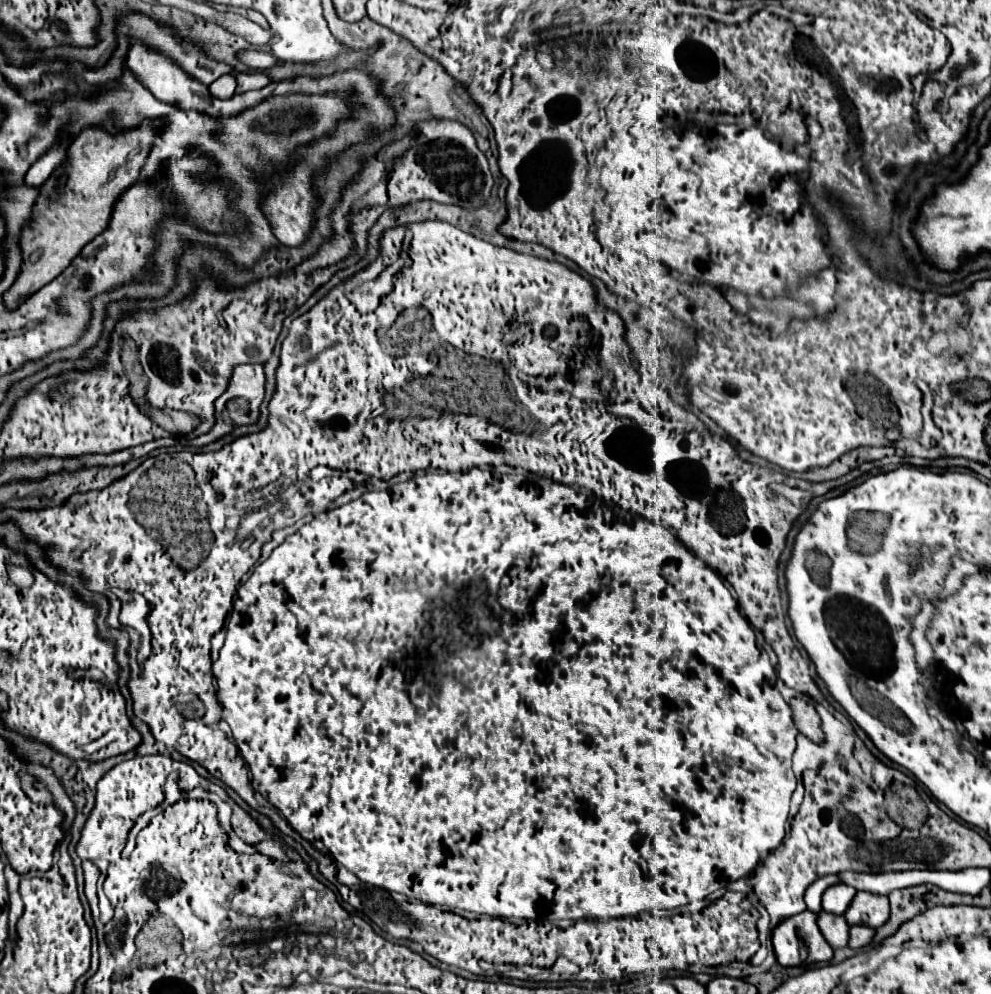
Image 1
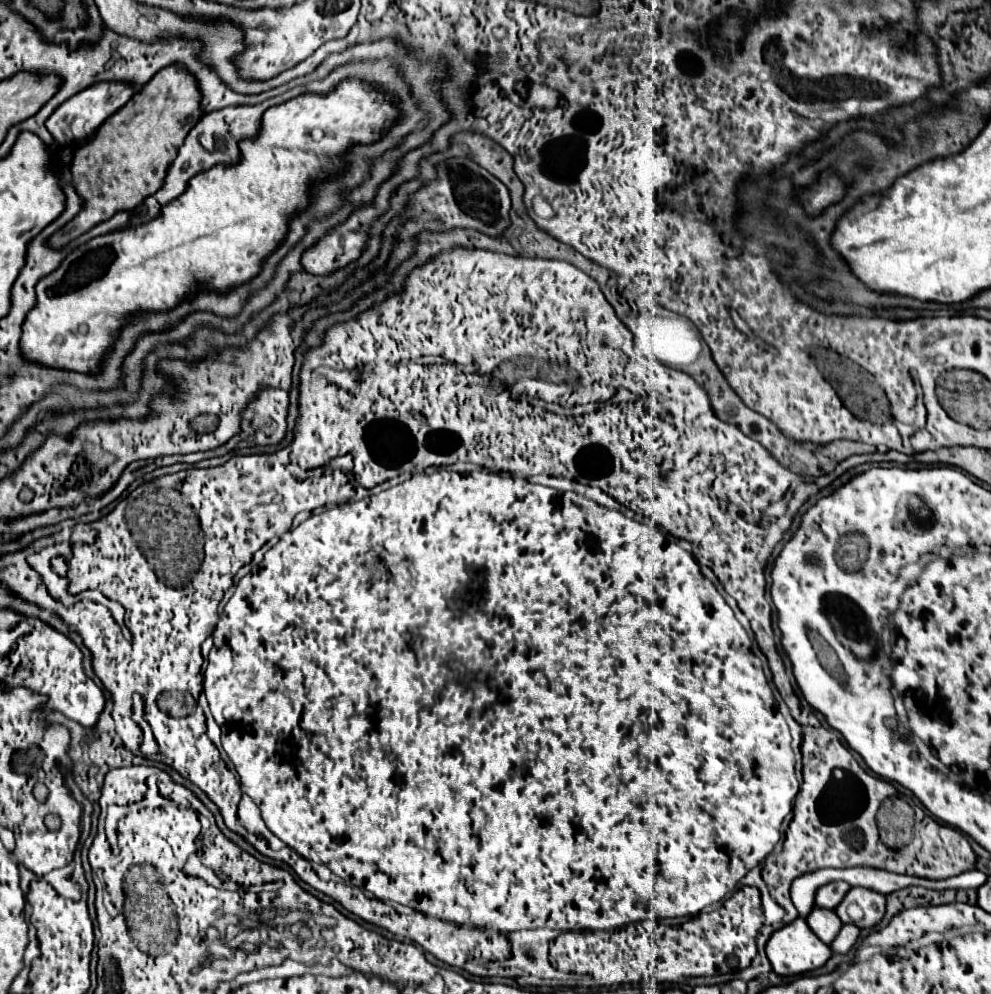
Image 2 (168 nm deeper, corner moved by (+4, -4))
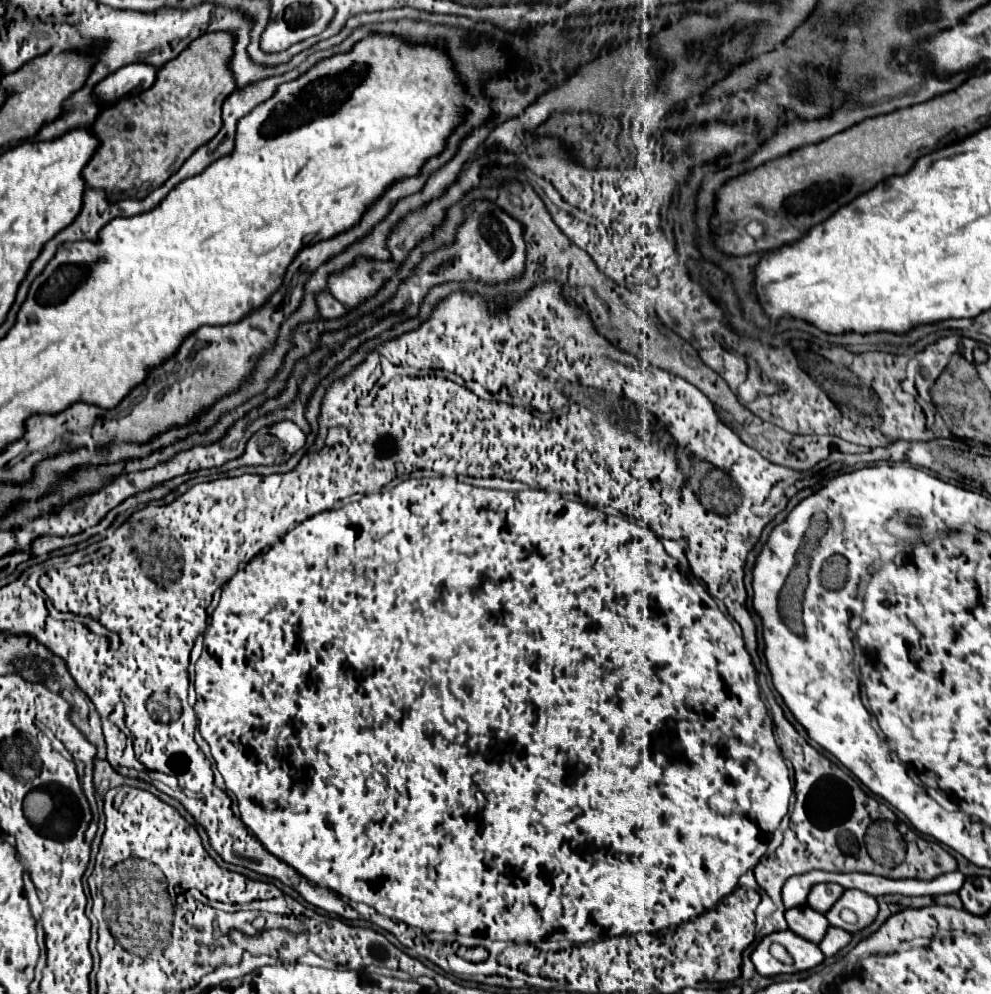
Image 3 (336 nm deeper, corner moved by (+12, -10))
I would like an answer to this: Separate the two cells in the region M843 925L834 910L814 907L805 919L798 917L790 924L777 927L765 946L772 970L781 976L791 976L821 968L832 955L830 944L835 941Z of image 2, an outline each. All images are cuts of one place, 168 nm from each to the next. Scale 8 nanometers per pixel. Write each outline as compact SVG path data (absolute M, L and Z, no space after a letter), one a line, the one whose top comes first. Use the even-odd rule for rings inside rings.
M814 907L804 920L807 921L812 933L816 934L816 937L827 946L835 941L835 937L839 935L844 925L834 910L819 907Z
M798 917L787 925L777 927L776 931L769 938L766 946L766 956L771 961L772 970L781 976L791 976L812 972L824 966L832 955L832 949L820 941L804 918Z

